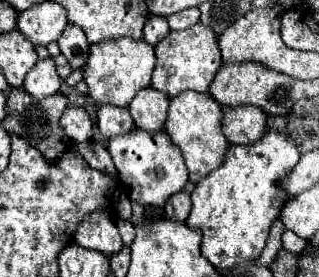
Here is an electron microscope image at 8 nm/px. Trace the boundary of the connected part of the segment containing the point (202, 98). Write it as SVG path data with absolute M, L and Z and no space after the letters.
M182 92L176 98L170 98L166 132L184 154L188 174L194 184L208 176L214 168L218 168L230 148L230 142L222 132L222 106L210 94Z

